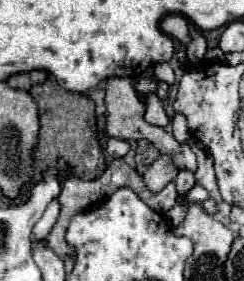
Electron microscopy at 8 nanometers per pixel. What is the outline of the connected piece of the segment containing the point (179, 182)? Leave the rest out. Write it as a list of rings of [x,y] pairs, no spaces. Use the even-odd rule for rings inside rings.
[[[182,170],[176,178],[176,190],[178,190],[178,202],[184,202],[186,194],[196,186],[196,178],[194,178],[194,172],[188,172],[188,170]]]

